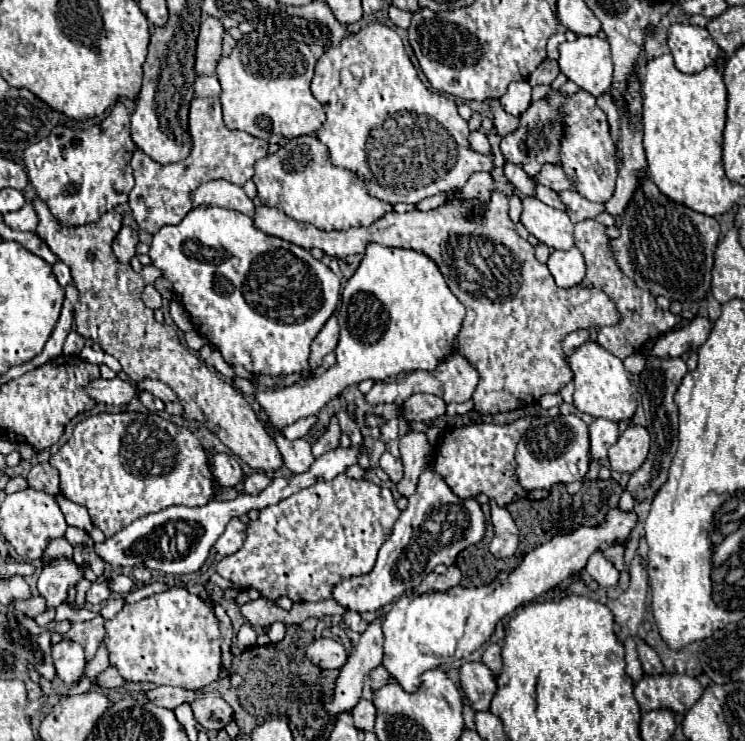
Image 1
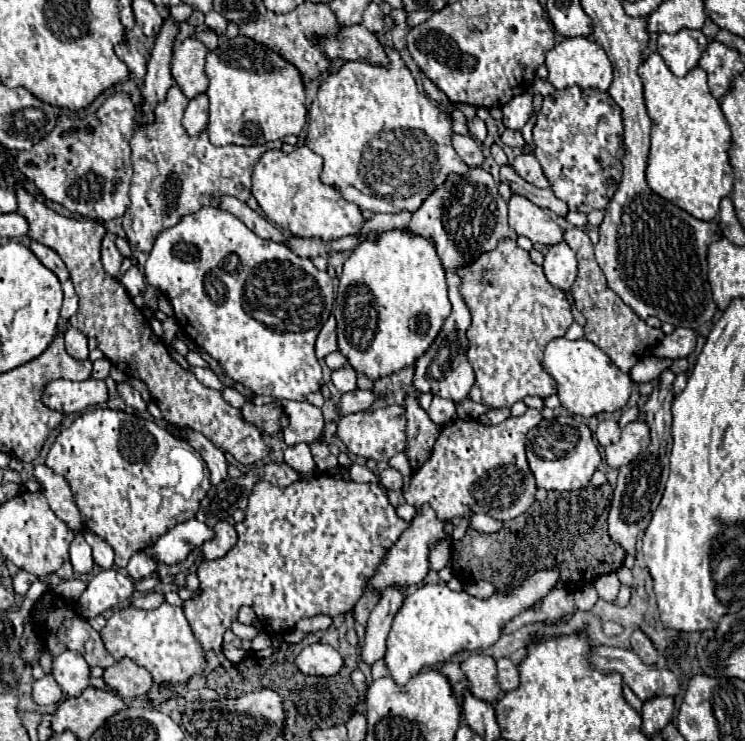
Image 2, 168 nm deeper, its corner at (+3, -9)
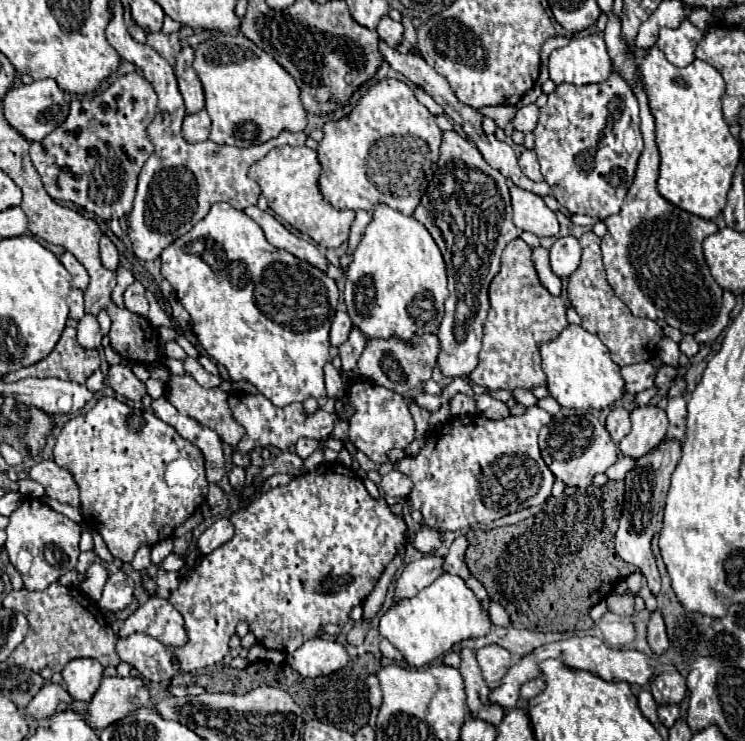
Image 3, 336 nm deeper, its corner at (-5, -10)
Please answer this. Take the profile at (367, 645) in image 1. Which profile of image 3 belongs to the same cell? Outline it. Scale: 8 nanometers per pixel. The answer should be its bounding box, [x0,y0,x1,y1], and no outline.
[395,554,445,600]

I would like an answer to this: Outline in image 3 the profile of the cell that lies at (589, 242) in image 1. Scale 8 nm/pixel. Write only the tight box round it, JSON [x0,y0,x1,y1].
[567,232,663,366]

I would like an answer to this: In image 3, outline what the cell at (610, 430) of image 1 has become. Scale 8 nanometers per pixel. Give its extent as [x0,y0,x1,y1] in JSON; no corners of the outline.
[607,406,631,442]

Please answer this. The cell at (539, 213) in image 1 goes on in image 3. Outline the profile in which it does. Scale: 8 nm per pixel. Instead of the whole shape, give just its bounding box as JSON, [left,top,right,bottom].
[511,188,559,236]

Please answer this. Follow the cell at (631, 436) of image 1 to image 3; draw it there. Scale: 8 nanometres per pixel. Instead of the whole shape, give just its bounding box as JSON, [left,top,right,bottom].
[619,406,669,458]

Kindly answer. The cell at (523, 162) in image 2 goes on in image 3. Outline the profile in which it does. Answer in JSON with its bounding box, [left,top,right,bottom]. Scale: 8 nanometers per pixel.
[519,150,543,182]

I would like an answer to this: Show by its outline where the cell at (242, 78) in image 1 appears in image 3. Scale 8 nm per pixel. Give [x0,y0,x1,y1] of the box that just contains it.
[193,34,307,148]

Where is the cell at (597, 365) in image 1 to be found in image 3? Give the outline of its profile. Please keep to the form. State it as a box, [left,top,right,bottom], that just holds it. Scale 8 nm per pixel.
[539,324,623,410]

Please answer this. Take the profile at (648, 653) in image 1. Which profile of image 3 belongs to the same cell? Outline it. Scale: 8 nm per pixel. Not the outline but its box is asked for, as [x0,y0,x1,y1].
[647,612,669,654]

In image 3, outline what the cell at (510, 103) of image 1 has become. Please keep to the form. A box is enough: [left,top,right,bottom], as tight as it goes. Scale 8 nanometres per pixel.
[513,104,539,134]

